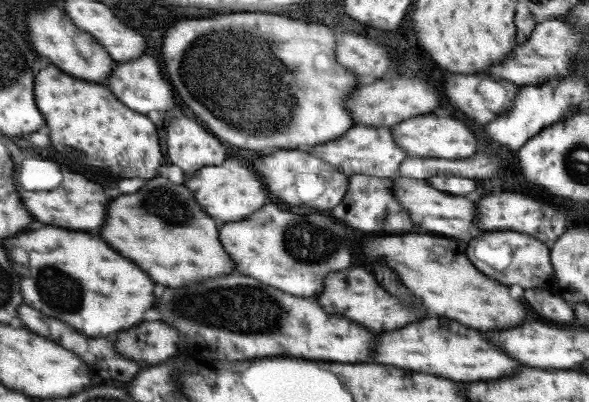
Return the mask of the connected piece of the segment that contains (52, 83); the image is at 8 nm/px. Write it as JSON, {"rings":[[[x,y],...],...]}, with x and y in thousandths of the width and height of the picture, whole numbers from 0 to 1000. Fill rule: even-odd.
{"rings":[[[81,164],[81,169],[71,169],[58,189],[58,254],[61,254],[71,294],[78,299],[85,358],[98,378],[122,373],[136,393],[136,403],[143,403],[149,413],[190,418],[194,428],[200,428],[211,443],[258,443],[258,438],[265,438],[265,423],[275,408],[275,373],[272,373],[272,353],[268,353],[261,308],[248,289],[217,274],[207,254],[200,254],[187,234],[183,219],[160,209],[160,204],[143,204],[143,199],[122,194],[109,179],[102,179],[98,169]]]}

